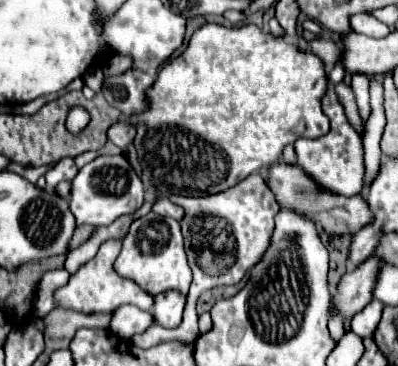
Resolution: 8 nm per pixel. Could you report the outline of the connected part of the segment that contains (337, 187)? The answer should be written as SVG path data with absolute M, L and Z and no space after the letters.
M332 87L328 89L328 93L322 99L322 111L332 121L330 133L324 137L318 137L318 139L298 139L294 143L294 149L298 155L298 165L306 171L306 175L310 175L310 179L314 179L314 183L318 183L318 187L322 191L328 191L334 195L344 195L344 197L358 195L364 185L362 137L350 125L346 113L344 113L344 107L340 105Z

